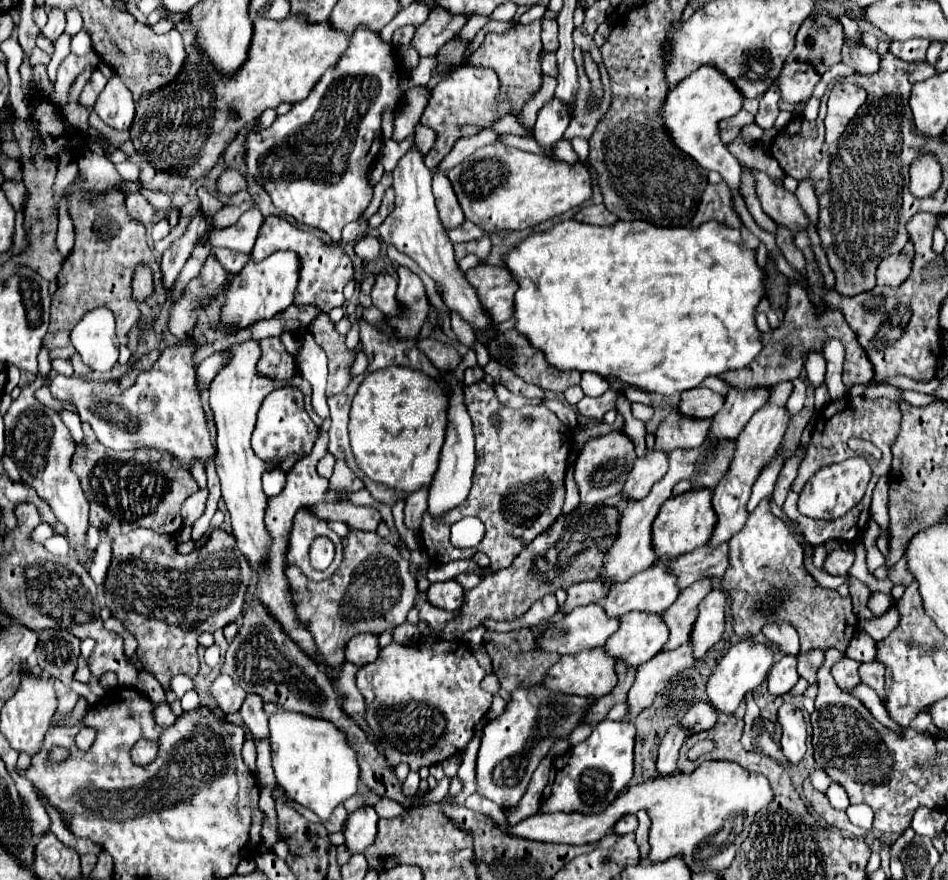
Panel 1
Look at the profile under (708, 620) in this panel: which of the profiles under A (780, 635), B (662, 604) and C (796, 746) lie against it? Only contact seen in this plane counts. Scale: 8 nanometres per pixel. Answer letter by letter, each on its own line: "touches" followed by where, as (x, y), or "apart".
A: apart
B: apart
C: apart

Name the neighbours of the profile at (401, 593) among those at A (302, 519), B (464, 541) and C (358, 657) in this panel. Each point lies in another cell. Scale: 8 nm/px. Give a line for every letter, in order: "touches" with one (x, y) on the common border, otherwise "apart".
A: touches (323, 579)
B: apart
C: touches (353, 637)

